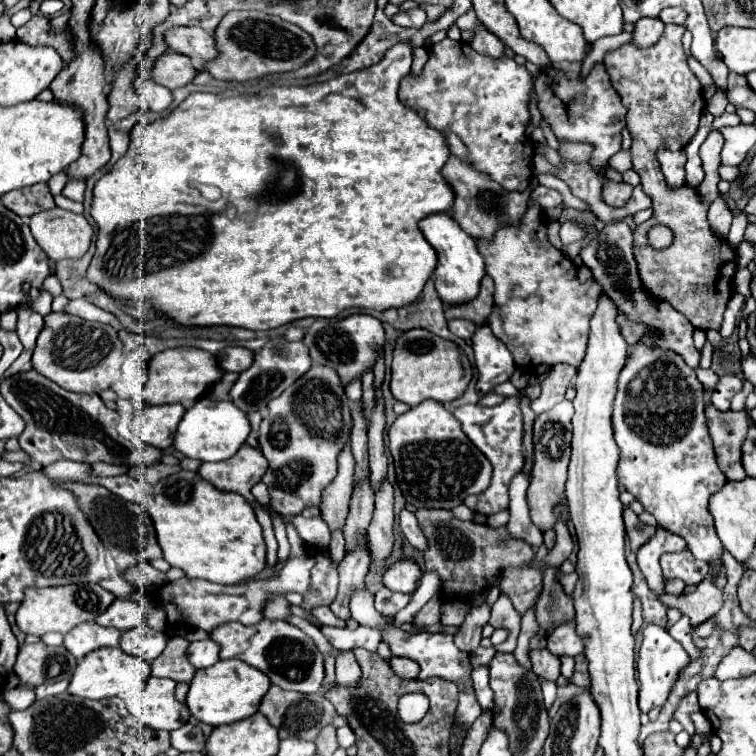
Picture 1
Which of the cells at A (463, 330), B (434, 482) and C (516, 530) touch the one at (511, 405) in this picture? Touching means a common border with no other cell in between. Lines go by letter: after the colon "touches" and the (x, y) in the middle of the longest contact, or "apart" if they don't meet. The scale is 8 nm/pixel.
A: apart
B: touches (478, 450)
C: touches (508, 489)

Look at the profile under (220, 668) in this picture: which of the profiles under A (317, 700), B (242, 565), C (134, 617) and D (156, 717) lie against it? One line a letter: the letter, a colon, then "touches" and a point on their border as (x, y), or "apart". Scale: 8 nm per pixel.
A: touches (262, 697)
B: apart
C: apart
D: touches (188, 710)

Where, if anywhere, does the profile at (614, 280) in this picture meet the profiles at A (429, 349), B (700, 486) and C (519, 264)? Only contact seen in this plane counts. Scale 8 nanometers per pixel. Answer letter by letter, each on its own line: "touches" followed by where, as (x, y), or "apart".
A: apart
B: touches (669, 351)
C: touches (599, 285)

